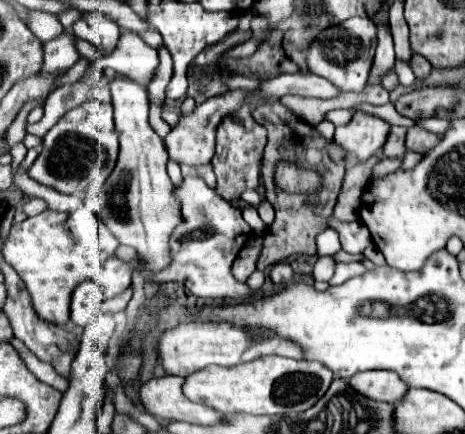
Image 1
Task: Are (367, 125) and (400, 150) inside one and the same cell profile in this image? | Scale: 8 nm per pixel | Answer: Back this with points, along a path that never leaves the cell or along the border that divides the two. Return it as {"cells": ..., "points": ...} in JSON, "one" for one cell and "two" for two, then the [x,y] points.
{"cells":"two","points":[[382,156],[382,148],[384,147],[386,140],[388,139],[388,134],[391,127]]}

